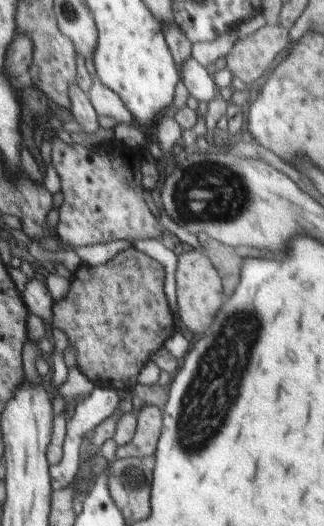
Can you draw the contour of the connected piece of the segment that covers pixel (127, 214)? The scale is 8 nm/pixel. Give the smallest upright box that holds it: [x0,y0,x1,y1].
[50,136,162,246]

